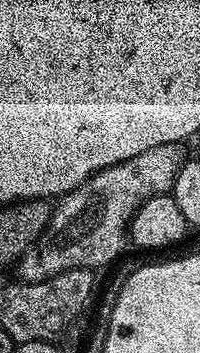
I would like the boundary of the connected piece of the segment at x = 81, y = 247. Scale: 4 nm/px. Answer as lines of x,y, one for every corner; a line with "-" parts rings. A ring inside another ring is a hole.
161,145
152,151
144,151
144,155
136,155
124,163
116,163
112,167
97,169
80,187
57,198
50,214
50,222
46,224
46,232
42,234
35,248
31,249
16,266
23,282
43,281
49,277
60,275
73,269
89,269
98,271
101,265
113,266
123,256
128,245
128,230
134,213
150,197
166,195
173,190
176,171
180,171
184,160
183,146

